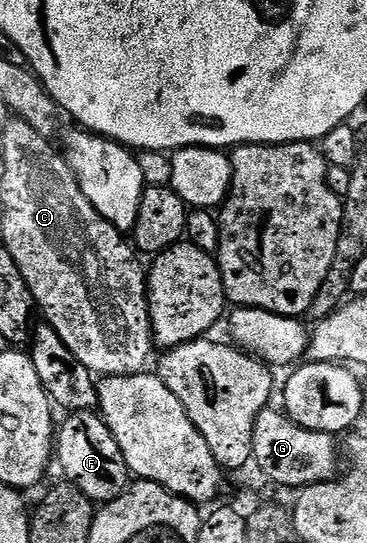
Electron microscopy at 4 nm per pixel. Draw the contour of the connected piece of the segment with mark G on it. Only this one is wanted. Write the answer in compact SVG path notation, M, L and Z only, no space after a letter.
M263 410L254 424L252 460L265 472L269 483L276 485L277 482L280 486L303 488L337 477L341 469L340 454L336 451L337 439L331 434L302 428L293 418L288 417L287 413L277 410Z

